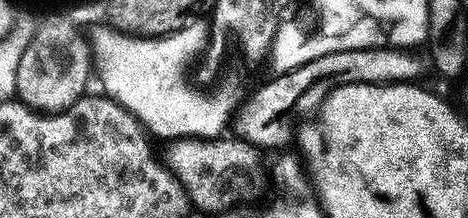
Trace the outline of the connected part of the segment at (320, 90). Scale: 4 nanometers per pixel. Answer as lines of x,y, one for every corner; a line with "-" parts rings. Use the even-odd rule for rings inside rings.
334,52
321,58
313,58
313,62
305,62
288,72
272,75
273,78
268,84
257,89
255,93
254,91
250,93
244,108
238,113
238,139
247,141
259,150
269,148
273,144
287,144
290,140
292,142
293,133
300,123
299,115
312,107
311,112
335,88
348,82
347,60
348,53

